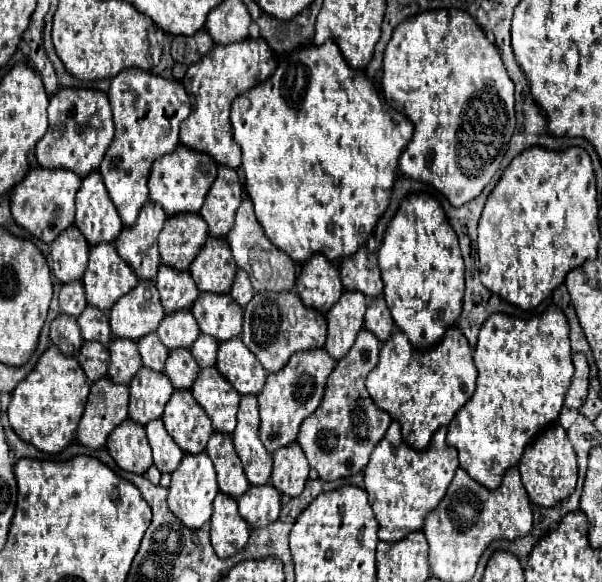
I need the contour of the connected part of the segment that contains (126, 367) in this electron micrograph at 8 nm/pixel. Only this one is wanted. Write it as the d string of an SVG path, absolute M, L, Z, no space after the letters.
M113 337L109 347L109 377L115 383L129 383L141 369L141 357L135 341Z

